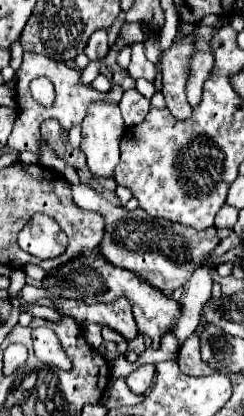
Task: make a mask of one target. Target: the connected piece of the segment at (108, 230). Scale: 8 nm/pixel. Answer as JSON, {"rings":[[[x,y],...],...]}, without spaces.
{"rings":[[[70,184],[74,204],[78,204],[82,210],[98,212],[104,218],[104,238],[98,246],[98,252],[114,266],[130,270],[138,274],[144,282],[158,288],[164,294],[170,294],[174,288],[184,286],[192,272],[204,264],[208,254],[220,244],[220,238],[216,234],[216,228],[210,230],[194,230],[186,226],[178,226],[174,222],[158,220],[148,216],[142,208],[136,208],[128,212],[122,206],[114,206],[102,196],[98,196],[92,188],[84,184]]]}

